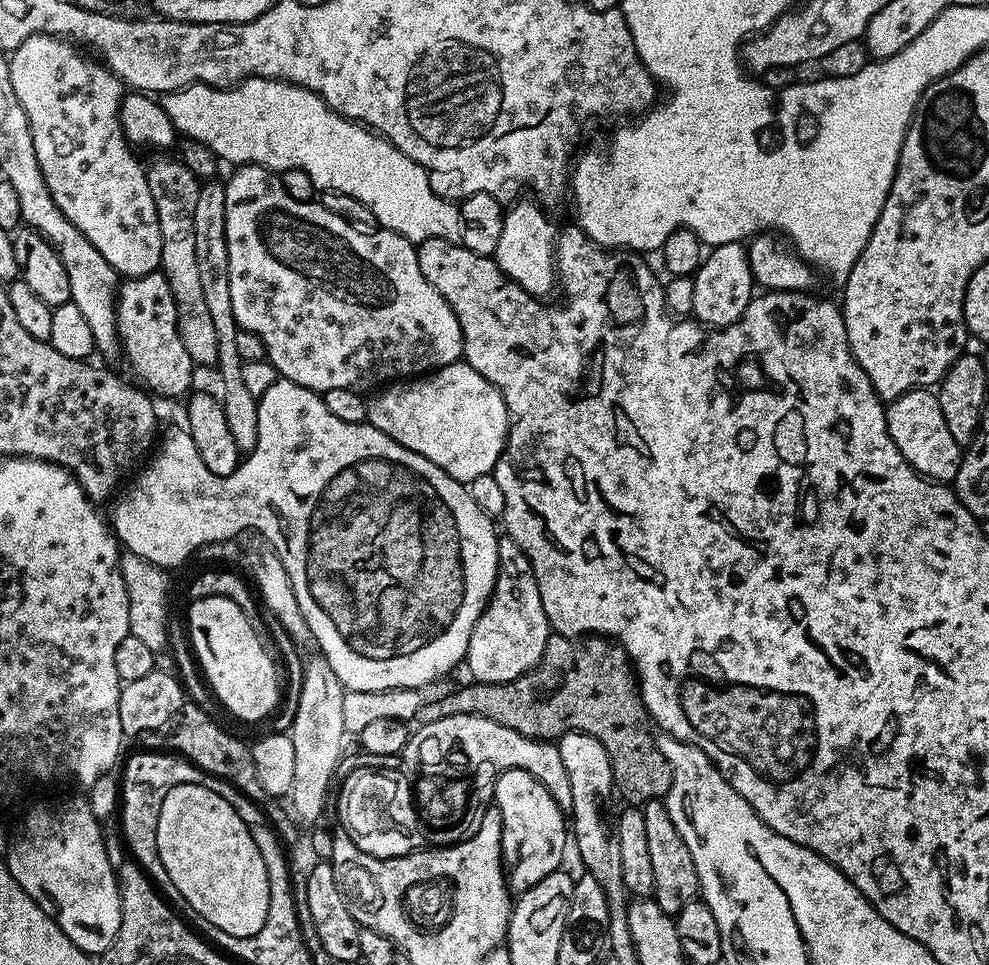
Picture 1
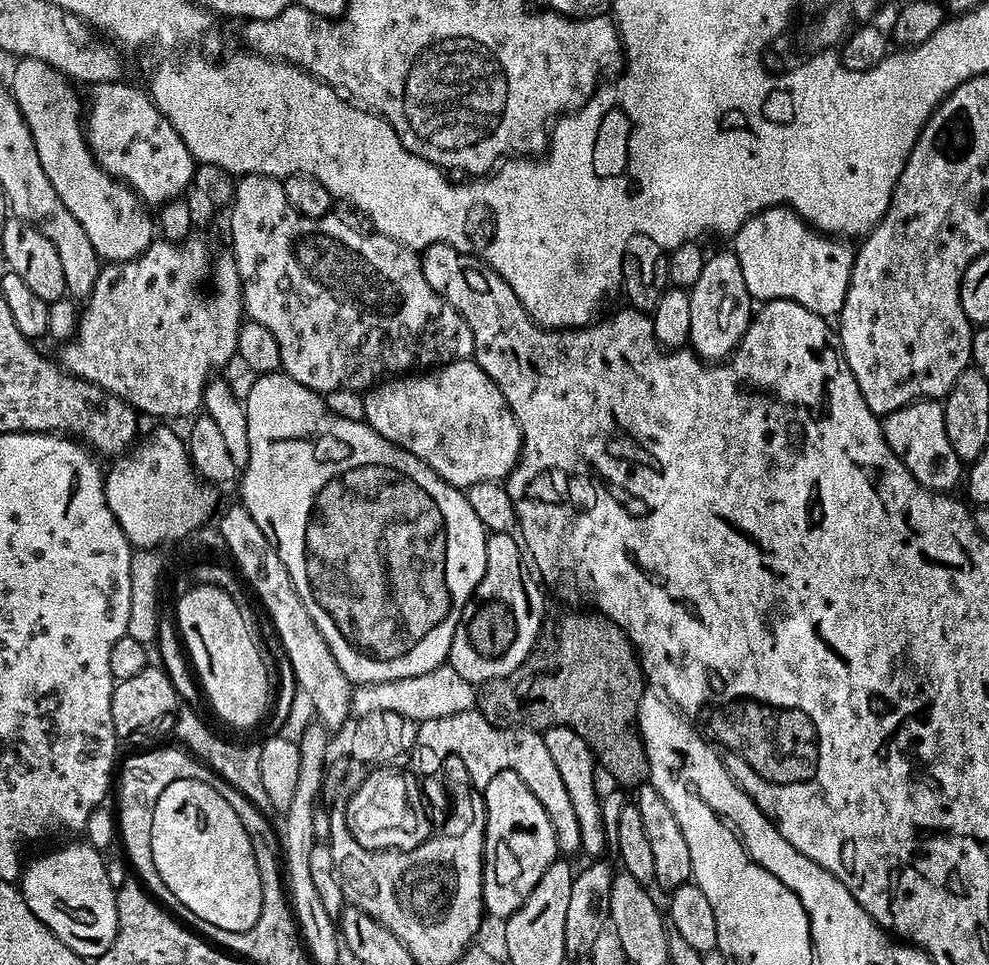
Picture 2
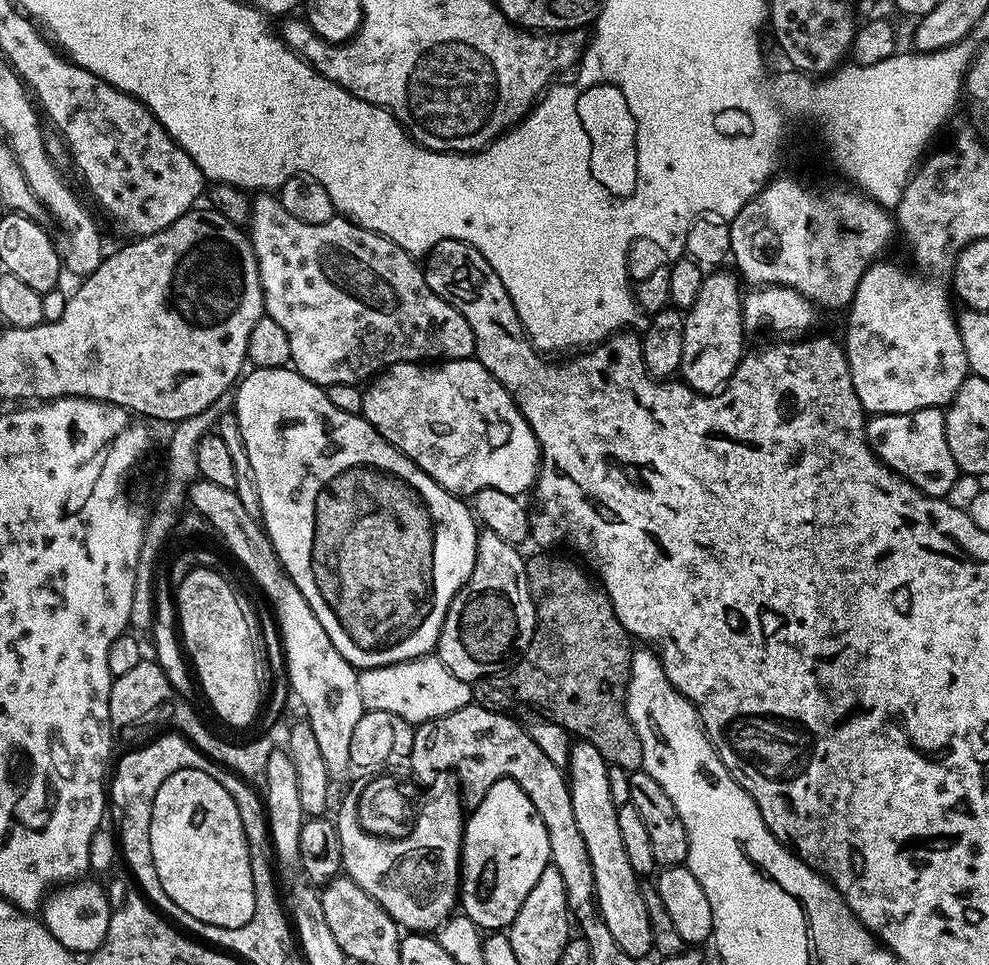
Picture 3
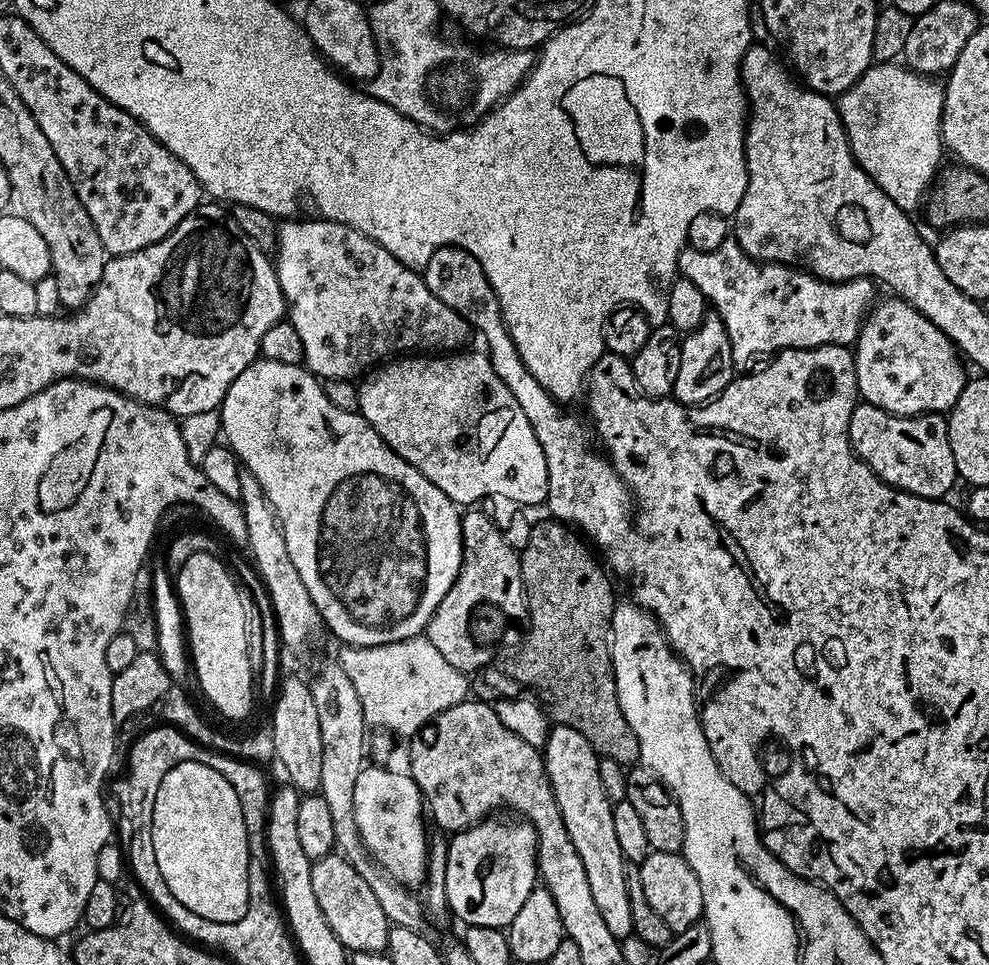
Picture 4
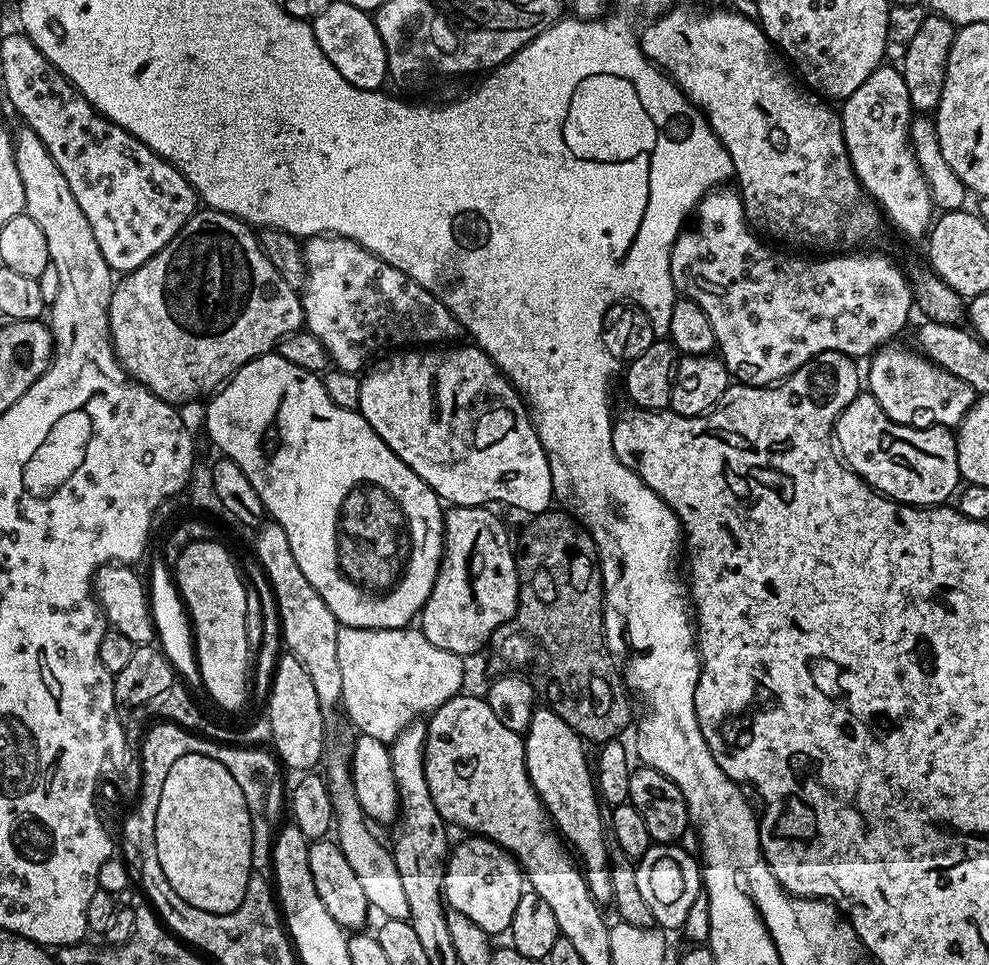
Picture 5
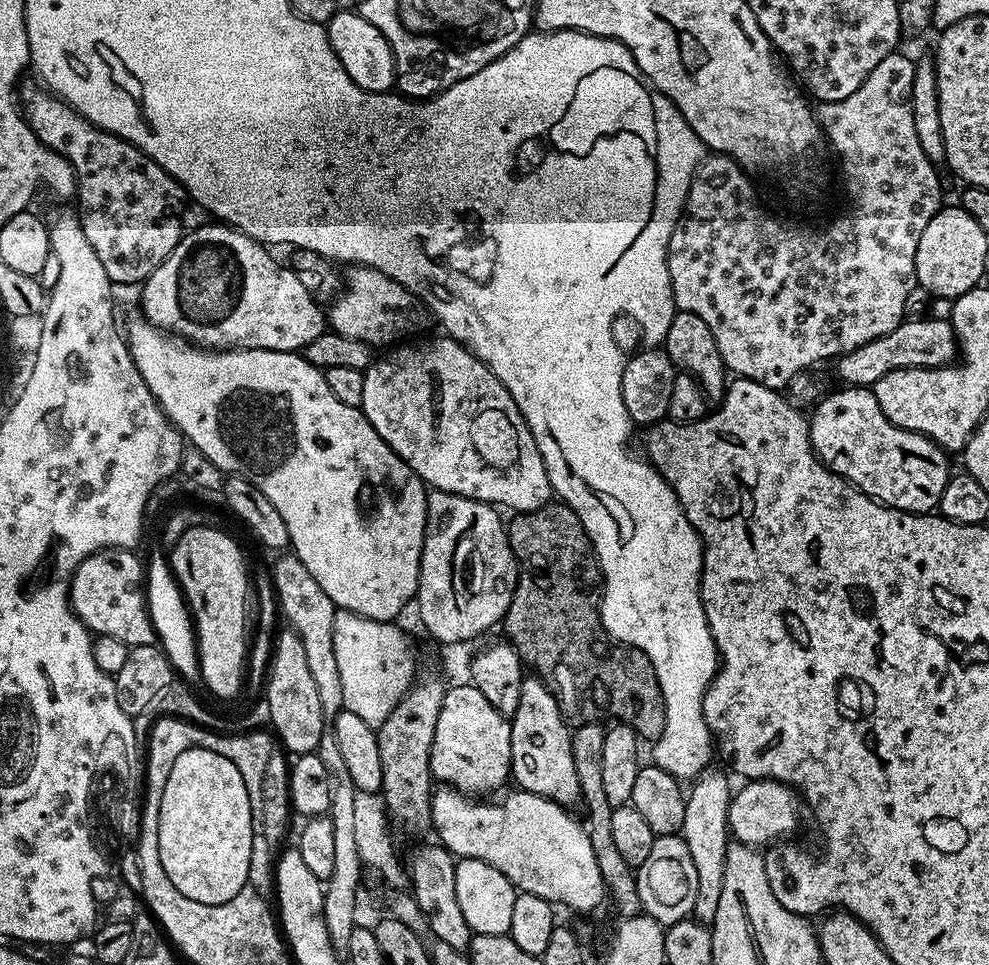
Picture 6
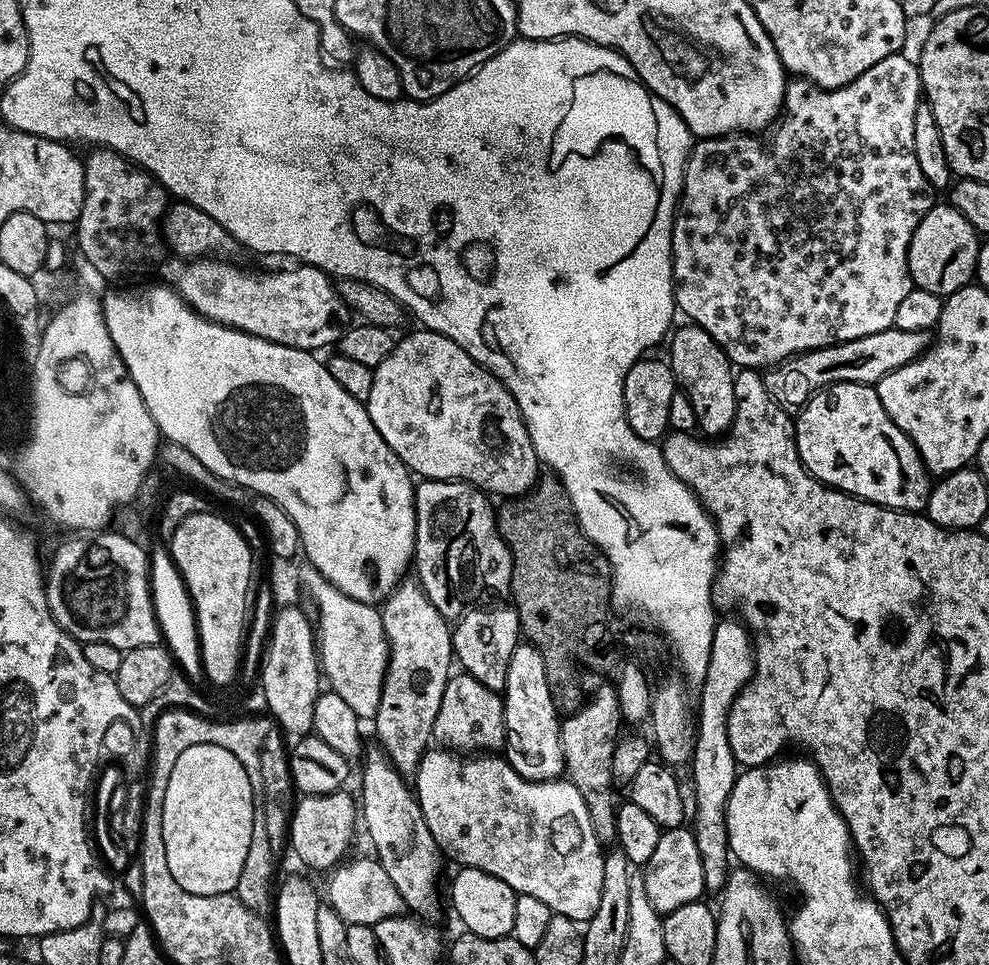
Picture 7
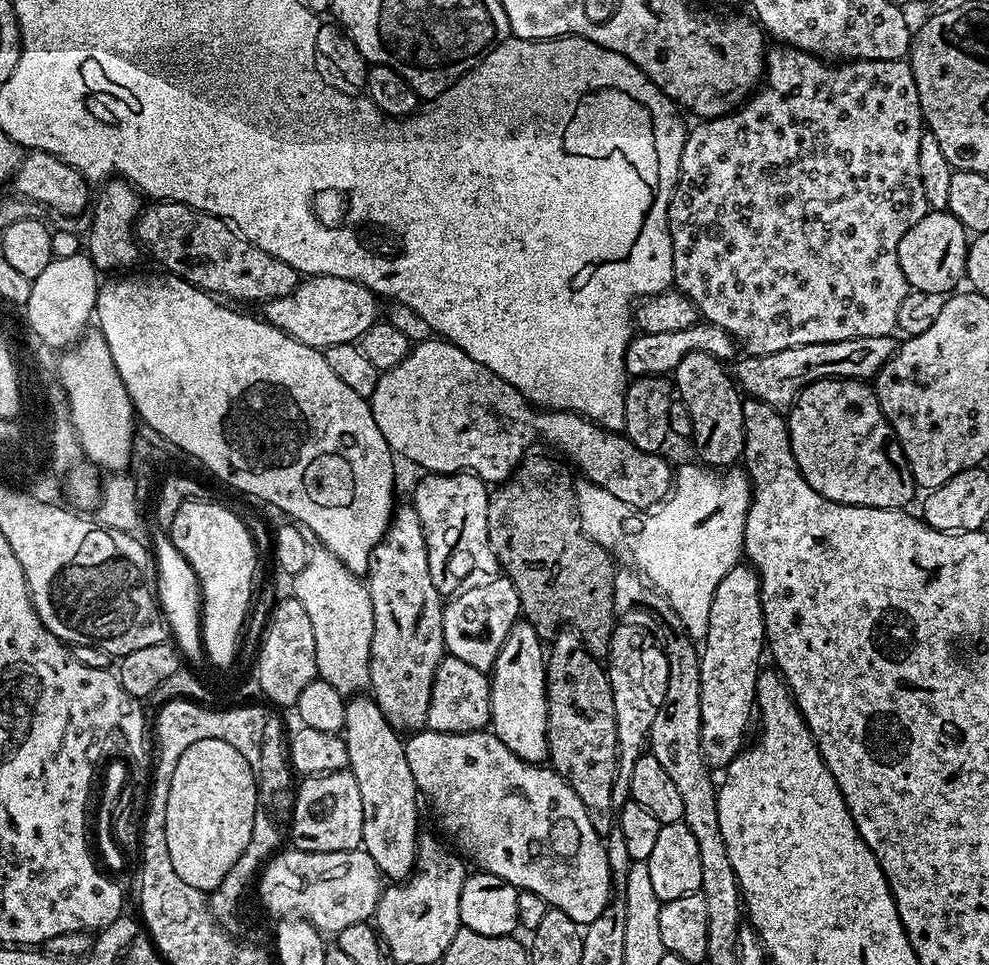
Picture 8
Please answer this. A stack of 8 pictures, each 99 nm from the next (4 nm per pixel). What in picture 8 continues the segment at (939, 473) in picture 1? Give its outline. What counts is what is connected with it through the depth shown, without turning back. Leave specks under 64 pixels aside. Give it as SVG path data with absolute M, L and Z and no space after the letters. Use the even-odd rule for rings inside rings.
M815 380L812 384L808 384L800 392L796 398L796 403L792 405L787 413L788 421L788 437L792 443L792 453L798 462L801 474L806 478L806 482L810 482L810 486L814 486L814 490L818 490L818 494L822 494L826 499L833 500L839 504L857 504L858 506L866 506L867 508L899 508L903 509L908 506L912 500L912 495L918 492L916 479L912 477L910 466L906 462L906 454L902 450L900 440L892 433L892 427L888 425L888 420L880 410L880 403L876 397L875 391L865 381L862 380Z

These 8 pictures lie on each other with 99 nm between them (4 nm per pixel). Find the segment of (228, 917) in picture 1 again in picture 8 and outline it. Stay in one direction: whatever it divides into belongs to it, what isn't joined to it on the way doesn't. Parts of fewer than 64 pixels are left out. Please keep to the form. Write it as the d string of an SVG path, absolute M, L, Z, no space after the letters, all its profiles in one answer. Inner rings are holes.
M221 740L194 742L194 746L190 746L179 756L178 766L174 766L174 778L170 778L168 804L164 809L166 810L166 842L170 850L170 862L174 862L174 870L178 870L178 878L182 878L182 882L194 886L198 891L208 894L226 878L226 874L230 870L232 863L238 862L240 853L246 850L248 838L254 830L255 816L258 811L256 779L254 778L254 774L248 770L246 758L242 758L238 754L238 750L234 750L230 746L230 742L222 742Z

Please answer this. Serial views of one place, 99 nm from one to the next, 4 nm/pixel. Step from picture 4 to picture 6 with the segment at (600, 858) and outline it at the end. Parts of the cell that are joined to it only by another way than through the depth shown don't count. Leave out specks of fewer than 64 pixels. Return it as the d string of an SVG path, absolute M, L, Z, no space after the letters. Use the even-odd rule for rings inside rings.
M526 678L522 682L522 694L518 697L518 710L510 717L512 729L512 774L519 787L542 798L565 806L579 805L580 787L578 773L574 771L572 732L564 715L558 710L558 702L552 691L538 678Z

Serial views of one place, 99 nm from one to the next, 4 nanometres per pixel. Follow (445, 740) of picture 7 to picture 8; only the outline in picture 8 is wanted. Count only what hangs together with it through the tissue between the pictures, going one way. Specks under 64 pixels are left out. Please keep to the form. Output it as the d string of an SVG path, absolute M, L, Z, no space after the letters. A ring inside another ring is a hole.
M445 655L436 667L434 686L430 694L427 731L430 732L482 732L489 727L490 694L489 677L482 670L474 670L462 658Z

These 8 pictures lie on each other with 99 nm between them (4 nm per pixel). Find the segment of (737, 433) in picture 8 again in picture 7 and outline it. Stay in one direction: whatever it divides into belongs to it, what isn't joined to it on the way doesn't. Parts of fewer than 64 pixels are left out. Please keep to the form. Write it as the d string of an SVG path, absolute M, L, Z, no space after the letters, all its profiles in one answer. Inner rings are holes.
M684 322L678 328L671 333L672 345L668 348L666 359L672 365L677 385L682 389L683 395L687 396L690 406L694 406L697 429L705 437L719 438L731 429L736 413L734 365L722 346L718 346L718 342L714 342L714 338L706 334L706 330L691 322Z

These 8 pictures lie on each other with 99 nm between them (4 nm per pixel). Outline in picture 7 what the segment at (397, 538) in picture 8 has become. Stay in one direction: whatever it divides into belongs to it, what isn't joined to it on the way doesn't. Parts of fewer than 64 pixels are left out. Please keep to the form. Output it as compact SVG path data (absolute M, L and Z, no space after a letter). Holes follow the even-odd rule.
M405 578L396 585L394 591L382 601L380 617L388 639L388 669L384 675L382 698L378 702L374 725L376 724L376 736L381 740L377 741L392 757L392 762L401 776L408 778L415 773L421 758L433 743L434 718L438 718L438 706L442 706L442 694L454 668L452 628L449 621L442 614L438 614L434 602L430 602L416 578Z

